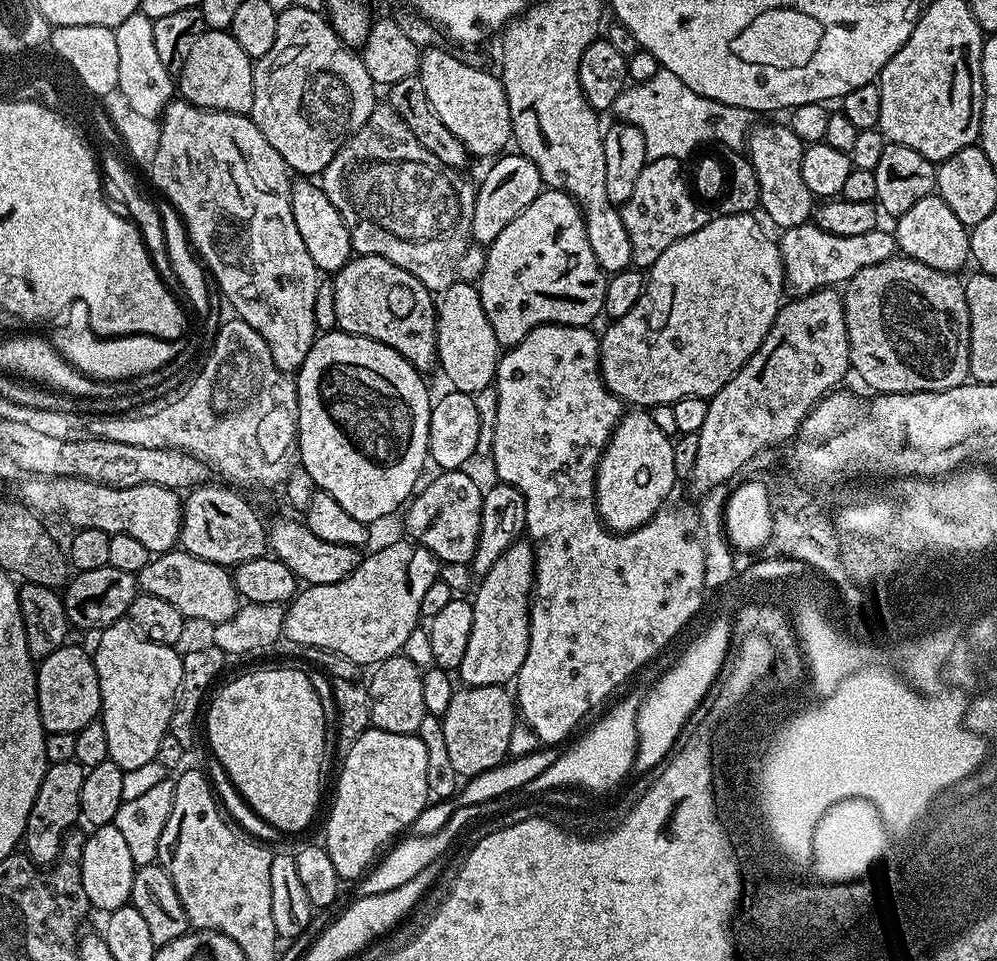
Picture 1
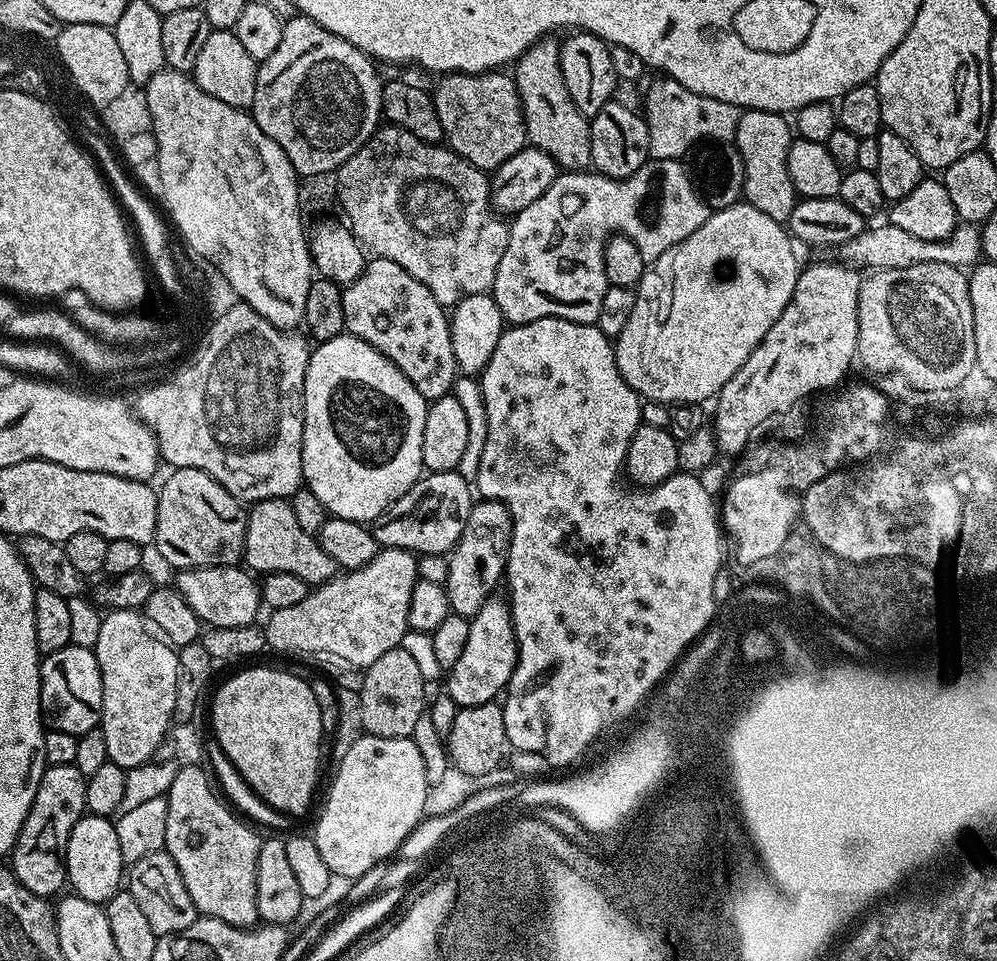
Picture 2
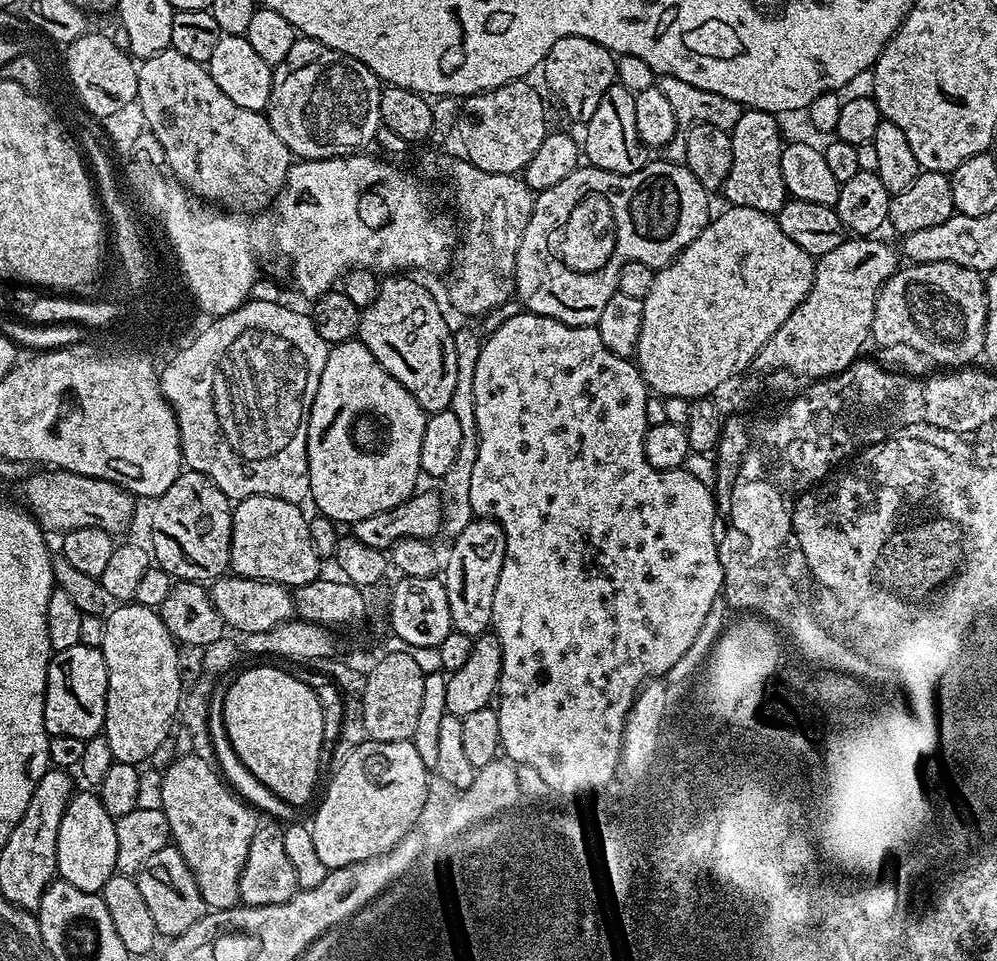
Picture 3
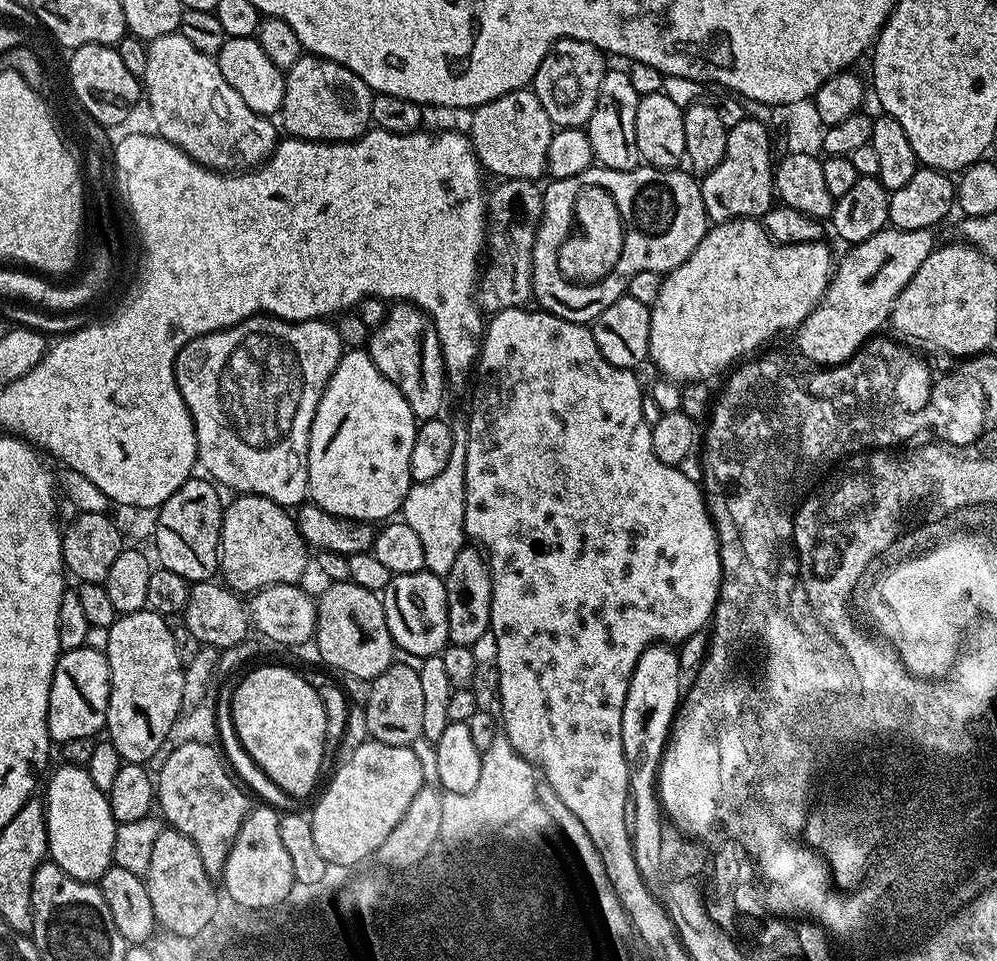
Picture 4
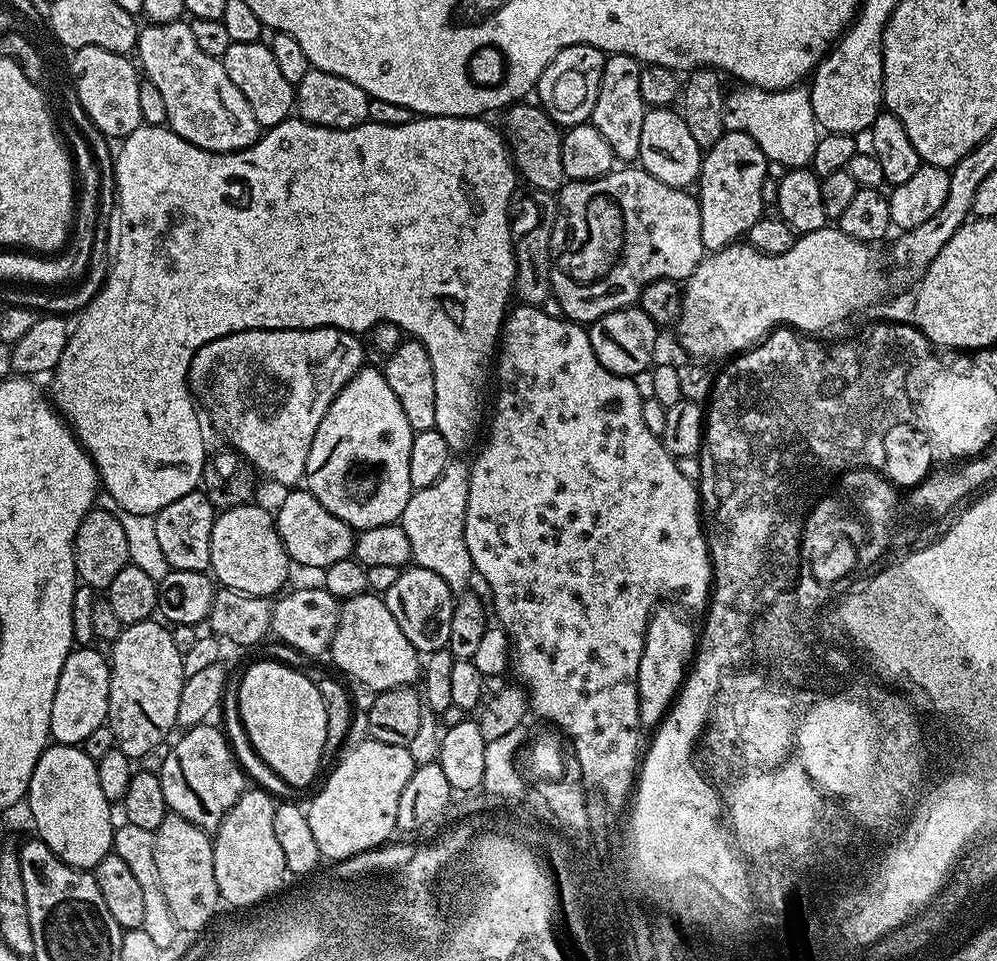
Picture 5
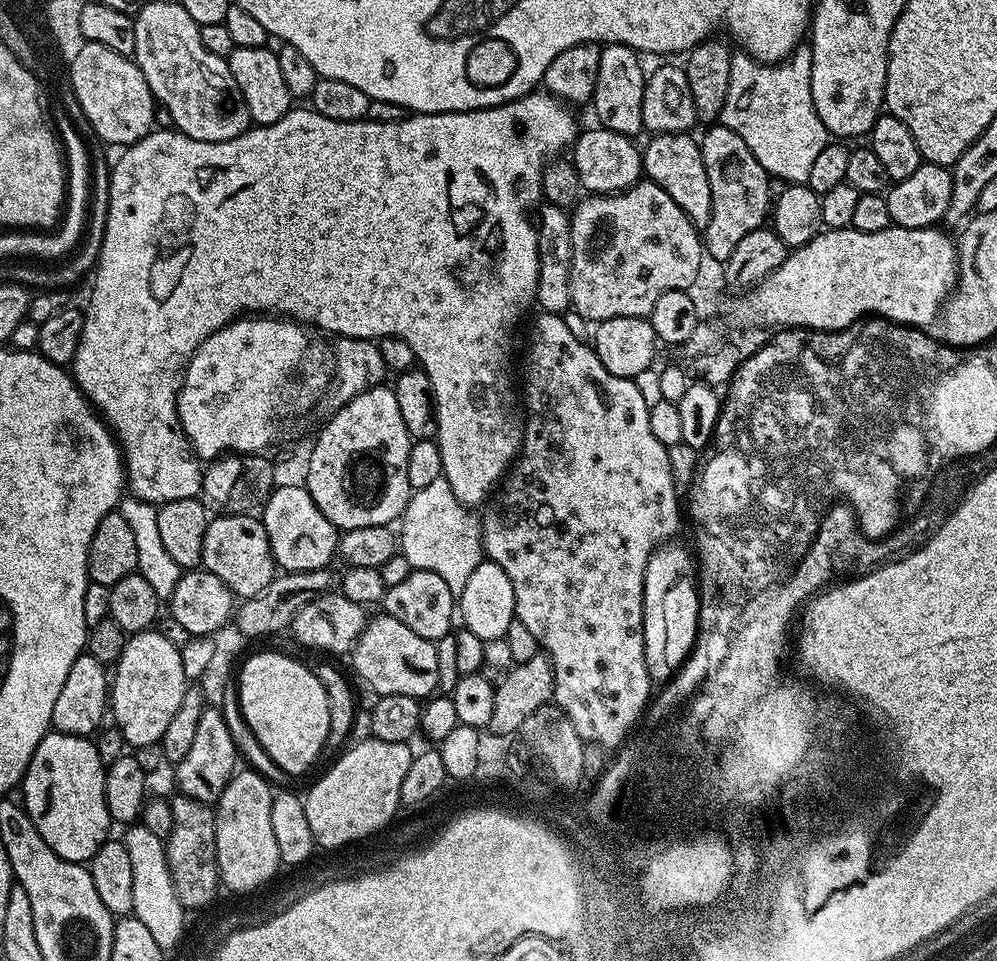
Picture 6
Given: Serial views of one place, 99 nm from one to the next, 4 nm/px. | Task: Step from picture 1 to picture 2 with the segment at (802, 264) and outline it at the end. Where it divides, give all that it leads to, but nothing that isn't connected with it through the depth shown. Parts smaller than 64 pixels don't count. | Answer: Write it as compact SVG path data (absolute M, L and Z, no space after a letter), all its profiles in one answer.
M881 222L877 228L865 227L858 238L840 245L839 259L857 270L906 270L906 266L918 266L930 262L942 262L961 270L968 270L981 259L981 229L974 224L961 223L944 240L923 240L899 226Z

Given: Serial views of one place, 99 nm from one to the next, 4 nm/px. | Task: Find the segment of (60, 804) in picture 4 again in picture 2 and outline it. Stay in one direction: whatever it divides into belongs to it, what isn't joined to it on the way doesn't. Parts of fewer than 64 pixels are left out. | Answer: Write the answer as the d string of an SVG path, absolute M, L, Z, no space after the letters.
M85 814L70 830L70 838L64 855L64 871L71 891L77 896L101 906L116 892L121 891L126 880L126 865L122 850L118 850L118 834L115 823L109 817Z

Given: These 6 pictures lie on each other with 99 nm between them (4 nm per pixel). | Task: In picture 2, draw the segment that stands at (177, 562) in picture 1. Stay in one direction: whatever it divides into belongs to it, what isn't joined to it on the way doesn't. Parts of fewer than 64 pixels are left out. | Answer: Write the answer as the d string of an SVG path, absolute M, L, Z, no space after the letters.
M225 566L223 568L182 568L175 573L176 580L174 586L190 602L190 608L194 614L208 628L246 628L257 623L256 615L262 609L262 588L259 583L256 584L253 573L240 566Z

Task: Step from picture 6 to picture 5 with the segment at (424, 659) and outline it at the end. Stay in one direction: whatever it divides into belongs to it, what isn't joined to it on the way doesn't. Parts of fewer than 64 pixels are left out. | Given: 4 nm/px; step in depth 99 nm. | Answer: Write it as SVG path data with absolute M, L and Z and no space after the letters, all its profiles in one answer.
M371 591L341 603L340 621L332 639L331 656L348 678L366 682L374 686L376 692L407 688L415 685L422 676L421 653L410 644L410 638L402 634L398 622L394 622L394 614L390 614L383 595Z

